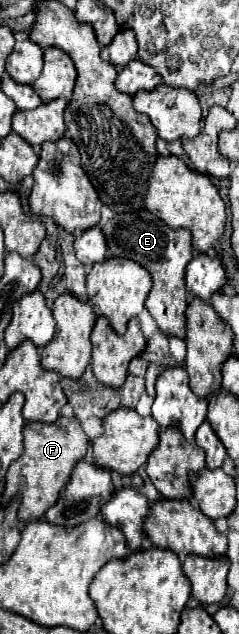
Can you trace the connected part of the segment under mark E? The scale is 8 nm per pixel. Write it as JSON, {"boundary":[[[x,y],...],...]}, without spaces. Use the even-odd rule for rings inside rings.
{"boundary":[[[128,212],[114,214],[114,218],[102,226],[108,252],[112,256],[124,256],[140,266],[144,266],[152,274],[152,292],[146,298],[146,308],[150,316],[156,320],[156,326],[170,336],[184,340],[186,336],[186,308],[188,308],[188,292],[184,286],[184,270],[192,260],[192,240],[188,230],[172,230],[164,226],[160,218],[150,212]]]}

